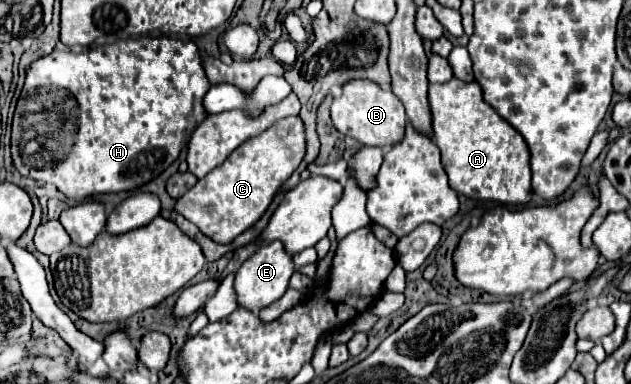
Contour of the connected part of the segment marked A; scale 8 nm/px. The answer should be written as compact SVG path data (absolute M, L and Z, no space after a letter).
M451 79L443 85L429 85L429 105L433 117L433 141L441 149L443 169L449 177L449 185L459 195L465 195L475 201L495 201L501 205L527 205L533 197L529 179L529 149L525 139L503 119L495 113L491 105L485 103L483 91L477 81L465 83L459 79Z

